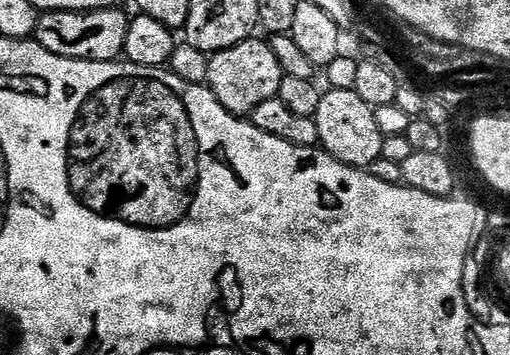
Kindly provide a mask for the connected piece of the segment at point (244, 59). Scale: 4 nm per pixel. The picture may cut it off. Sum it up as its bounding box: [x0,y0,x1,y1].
[207,36,282,116]

